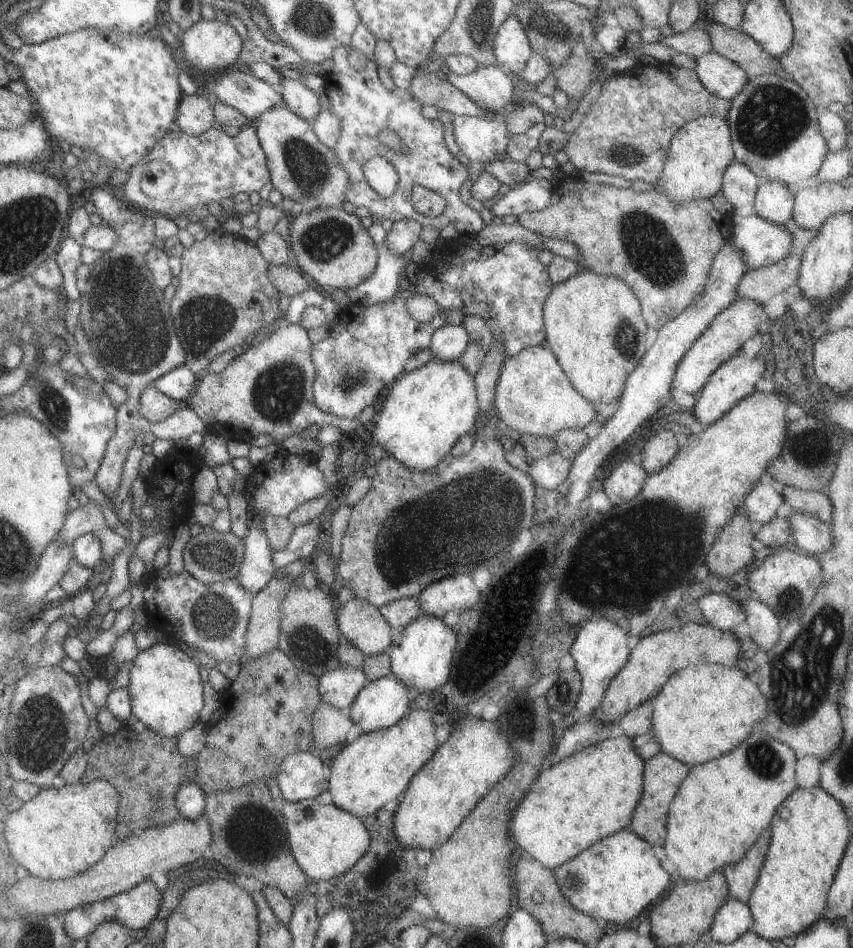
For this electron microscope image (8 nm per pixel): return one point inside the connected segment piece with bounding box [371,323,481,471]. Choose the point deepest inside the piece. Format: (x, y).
(421, 414)

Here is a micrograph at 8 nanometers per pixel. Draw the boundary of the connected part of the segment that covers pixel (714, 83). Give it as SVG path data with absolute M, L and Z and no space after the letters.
M715 51L695 58L694 71L707 92L728 101L739 94L749 79L741 67Z

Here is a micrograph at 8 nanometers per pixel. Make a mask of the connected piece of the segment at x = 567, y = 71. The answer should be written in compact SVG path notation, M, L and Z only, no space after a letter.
M581 40L574 43L567 60L554 71L557 88L563 90L569 99L581 99L592 84L596 61L589 54L590 47Z

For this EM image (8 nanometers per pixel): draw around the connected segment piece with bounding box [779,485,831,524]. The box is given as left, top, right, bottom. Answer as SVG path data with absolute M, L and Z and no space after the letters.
M787 485L779 486L782 502L789 504L796 513L815 516L830 524L831 503L823 492L803 492L801 489Z

